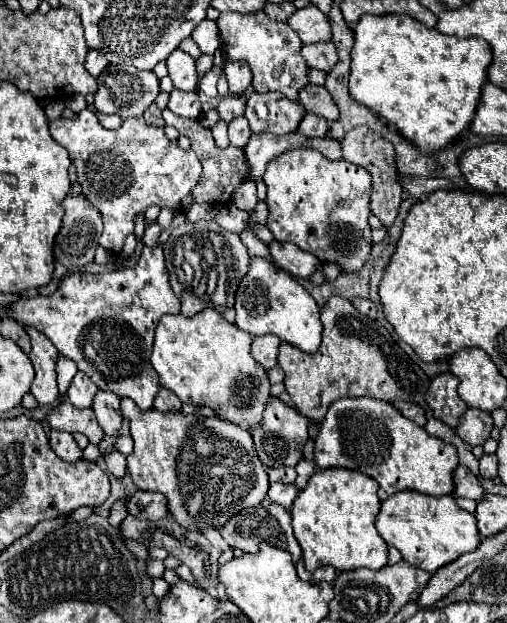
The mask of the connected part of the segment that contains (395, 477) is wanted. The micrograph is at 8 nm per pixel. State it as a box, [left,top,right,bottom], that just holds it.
[315,397,459,501]

